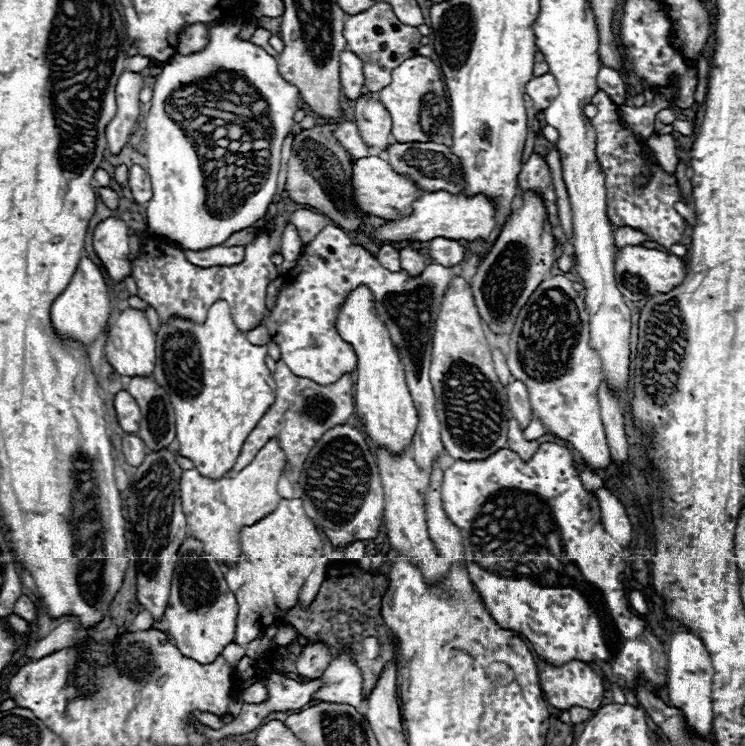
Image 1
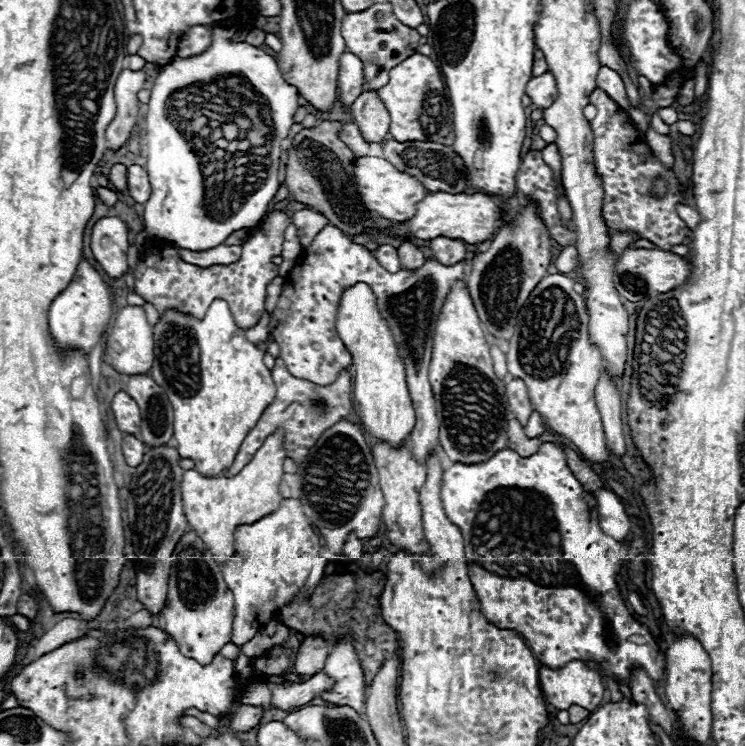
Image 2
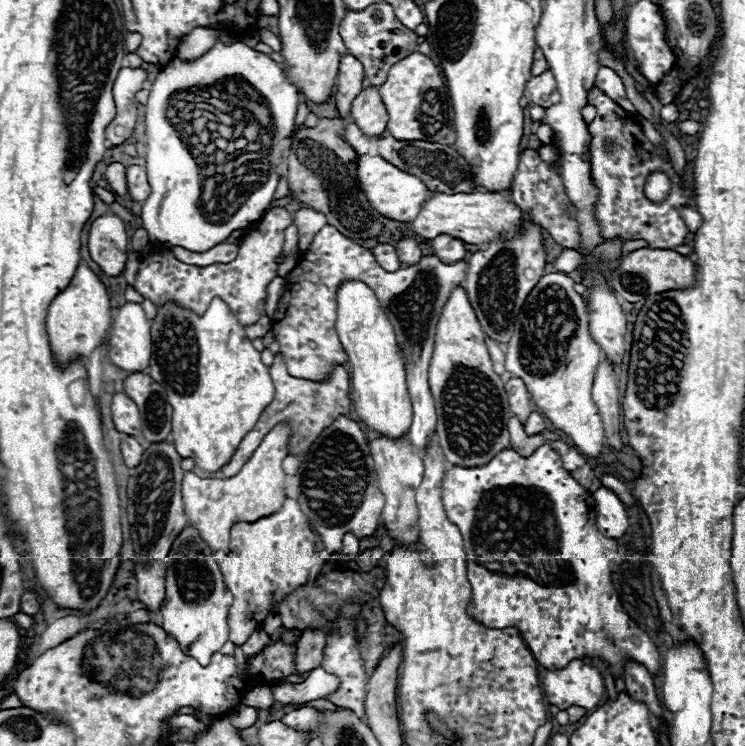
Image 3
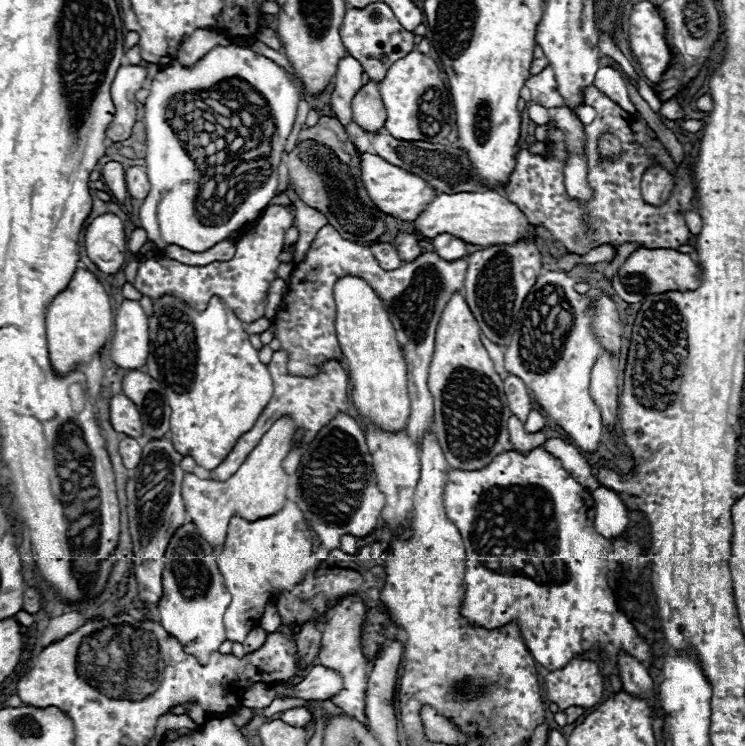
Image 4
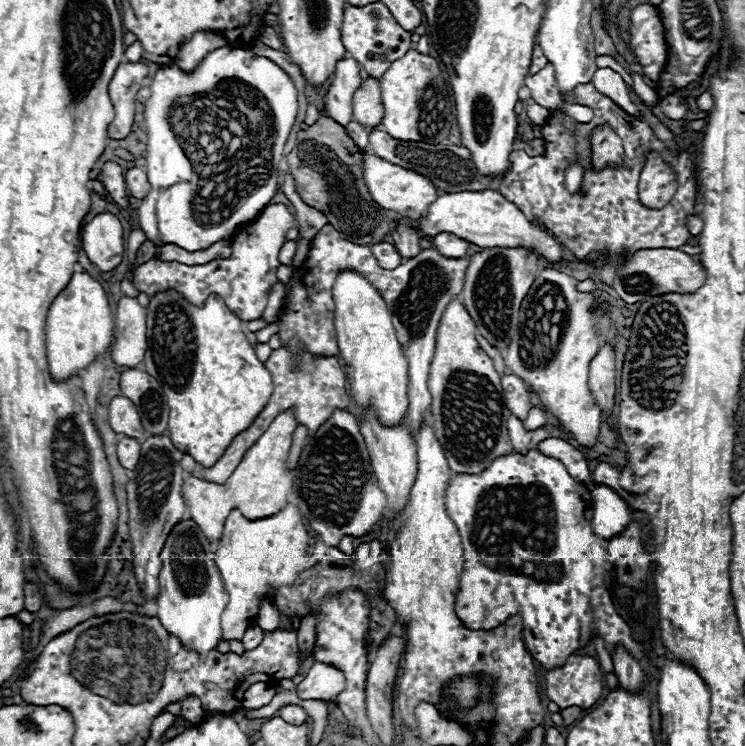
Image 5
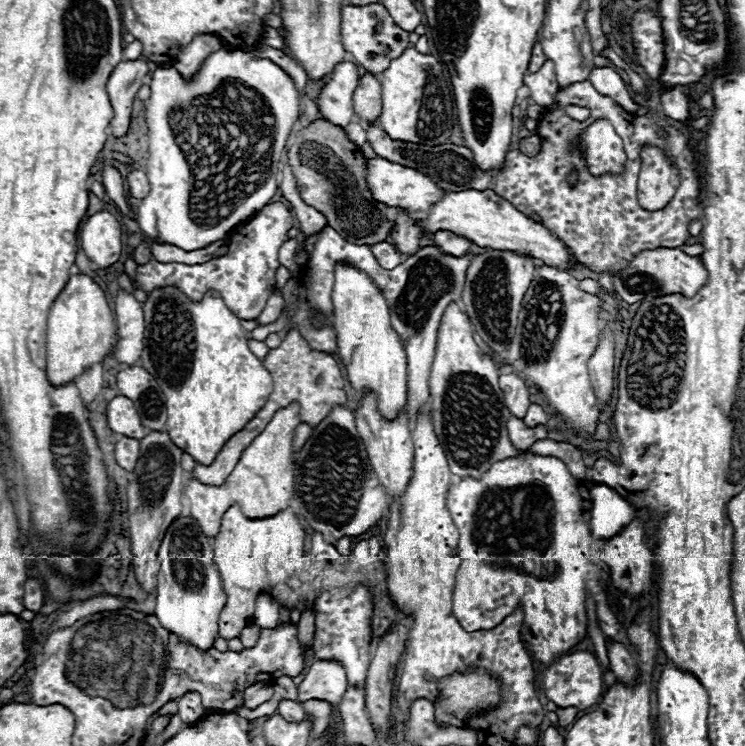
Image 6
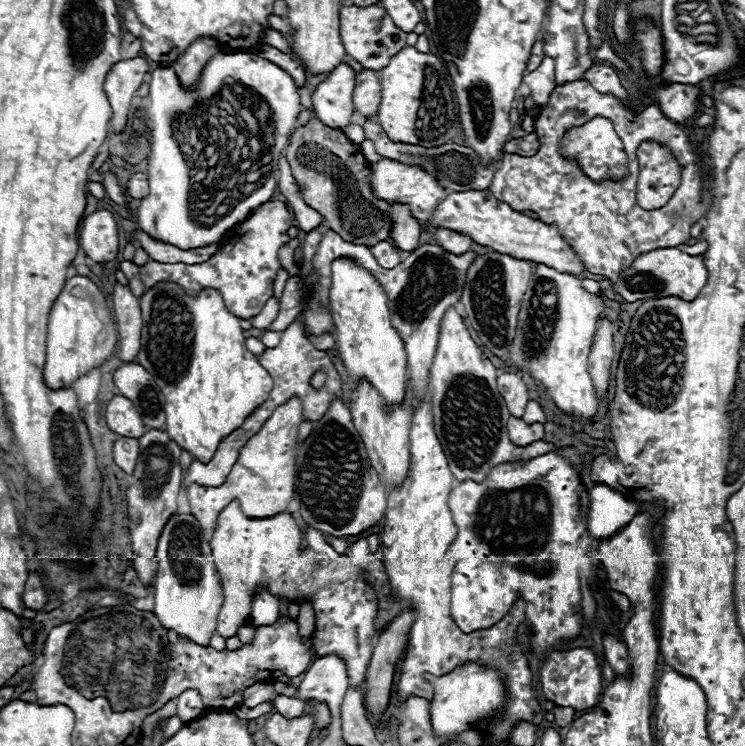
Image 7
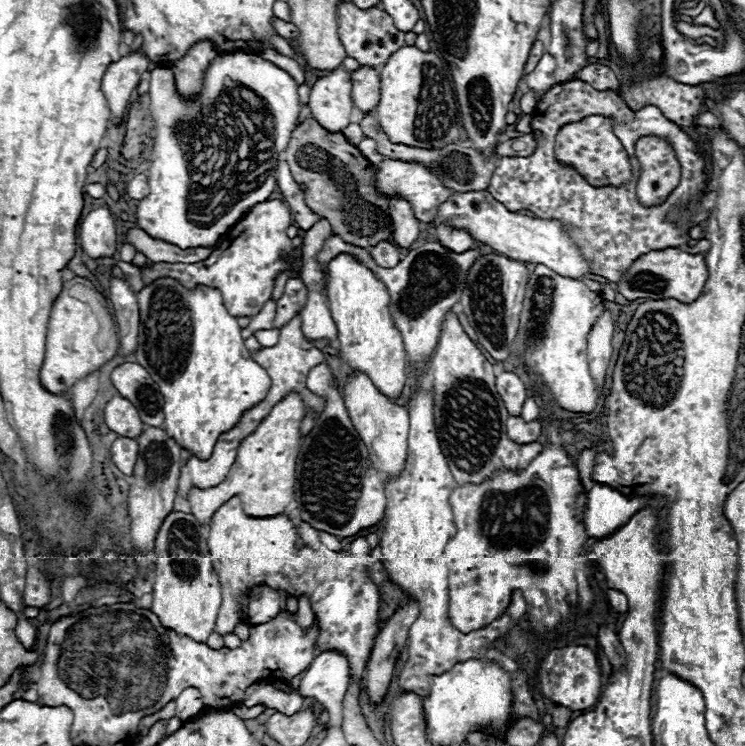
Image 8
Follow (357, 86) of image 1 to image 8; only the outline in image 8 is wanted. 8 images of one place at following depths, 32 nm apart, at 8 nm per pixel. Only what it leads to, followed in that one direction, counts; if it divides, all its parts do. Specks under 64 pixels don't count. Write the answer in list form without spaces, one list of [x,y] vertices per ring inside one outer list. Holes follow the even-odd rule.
[[[334,70],[330,76],[316,80],[310,90],[310,114],[328,132],[342,132],[350,124],[350,74]]]

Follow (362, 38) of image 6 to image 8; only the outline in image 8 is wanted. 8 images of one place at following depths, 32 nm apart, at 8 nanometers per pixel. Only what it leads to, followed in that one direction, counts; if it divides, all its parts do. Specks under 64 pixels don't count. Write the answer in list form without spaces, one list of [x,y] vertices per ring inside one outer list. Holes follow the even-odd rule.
[[[340,2],[336,14],[338,14],[340,44],[344,46],[346,56],[354,58],[358,64],[380,68],[400,46],[404,46],[404,32],[400,32],[394,26],[392,18],[384,10],[380,10],[378,6],[368,8],[368,10],[360,10],[352,2]]]

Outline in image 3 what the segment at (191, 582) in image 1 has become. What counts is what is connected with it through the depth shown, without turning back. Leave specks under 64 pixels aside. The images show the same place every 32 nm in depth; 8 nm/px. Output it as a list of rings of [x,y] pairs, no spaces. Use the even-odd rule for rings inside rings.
[[[186,526],[172,542],[166,568],[166,598],[160,606],[162,628],[178,640],[184,654],[194,656],[202,666],[210,662],[210,656],[222,648],[228,640],[226,614],[232,604],[232,594],[224,586],[222,572],[214,560],[212,550],[200,538],[194,526]]]

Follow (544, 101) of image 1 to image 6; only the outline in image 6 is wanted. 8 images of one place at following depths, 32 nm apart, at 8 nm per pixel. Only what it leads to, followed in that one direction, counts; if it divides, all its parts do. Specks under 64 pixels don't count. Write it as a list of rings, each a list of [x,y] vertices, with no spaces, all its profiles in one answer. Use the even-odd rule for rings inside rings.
[[[546,58],[546,62],[542,64],[542,68],[538,72],[524,76],[524,84],[530,88],[530,92],[532,92],[530,98],[538,106],[550,106],[552,98],[558,90],[556,78],[554,78],[554,62],[550,58]]]

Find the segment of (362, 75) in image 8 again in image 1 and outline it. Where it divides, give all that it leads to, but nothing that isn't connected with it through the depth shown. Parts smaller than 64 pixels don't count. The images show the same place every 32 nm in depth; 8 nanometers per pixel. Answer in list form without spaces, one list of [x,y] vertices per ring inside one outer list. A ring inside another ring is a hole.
[[[374,92],[364,94],[354,104],[354,120],[358,124],[360,136],[368,146],[378,146],[380,150],[386,150],[390,144],[390,128],[392,120],[382,102]]]

